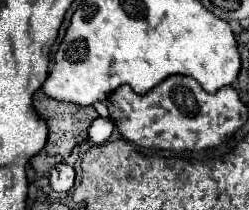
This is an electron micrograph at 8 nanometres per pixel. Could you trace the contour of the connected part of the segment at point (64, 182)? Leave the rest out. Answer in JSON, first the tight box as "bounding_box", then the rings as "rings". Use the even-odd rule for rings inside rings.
{"bounding_box":[49,164,75,192],"rings":[[[59,164],[51,170],[51,176],[49,176],[49,182],[51,182],[51,188],[57,190],[57,192],[67,192],[73,188],[73,182],[75,182],[75,170],[69,166],[69,164]]]}

